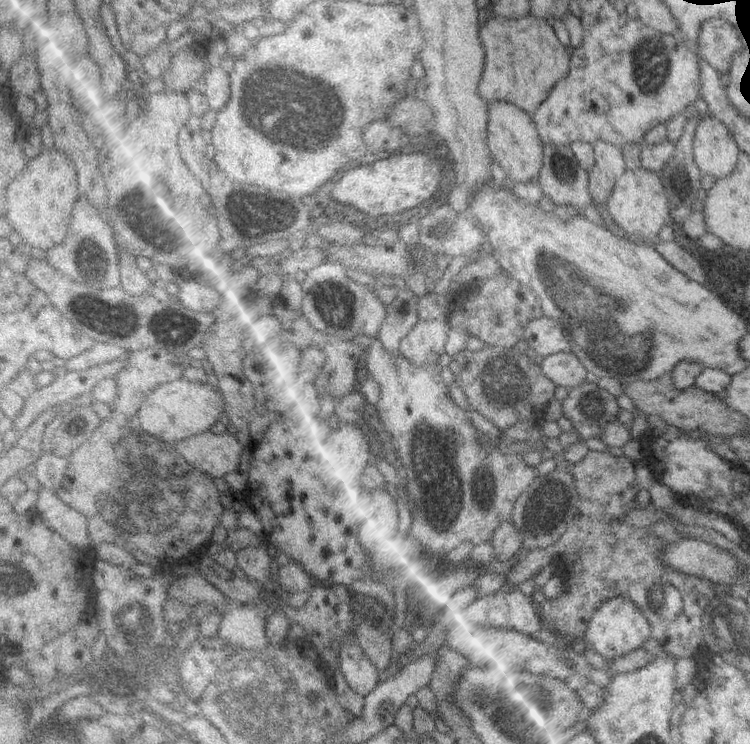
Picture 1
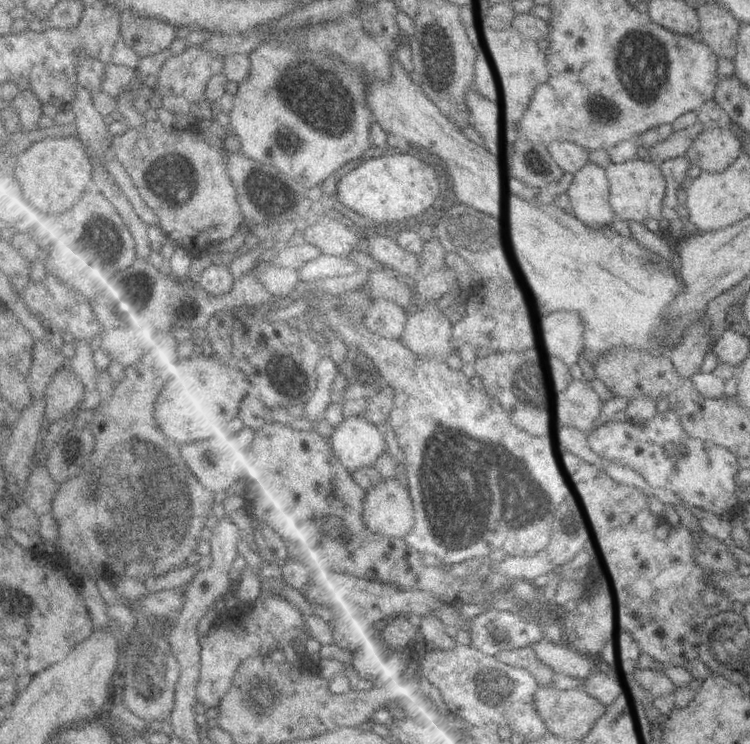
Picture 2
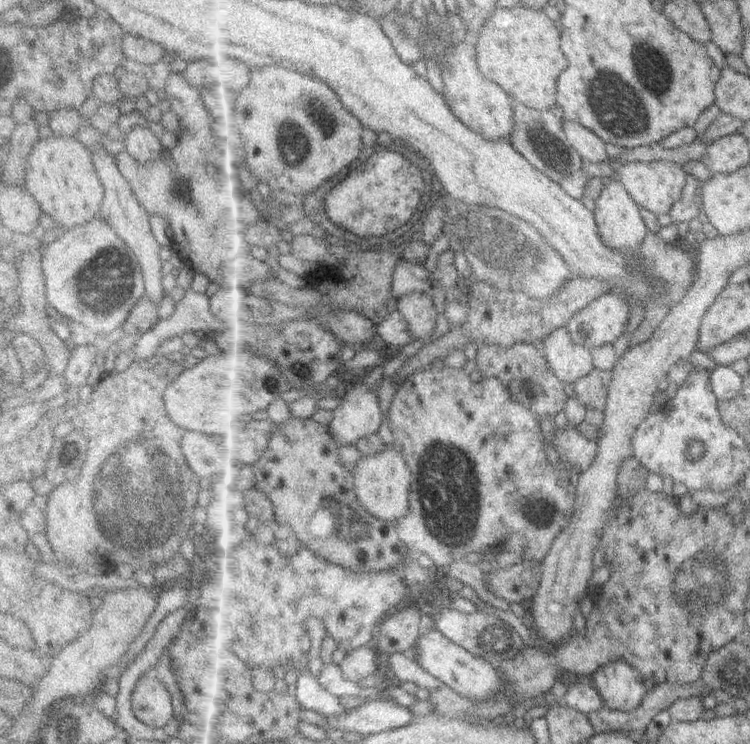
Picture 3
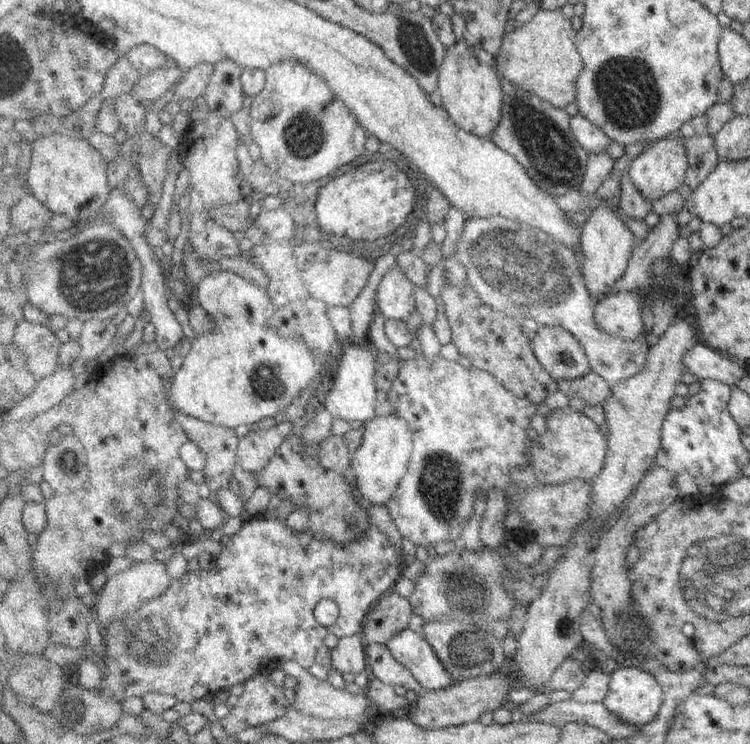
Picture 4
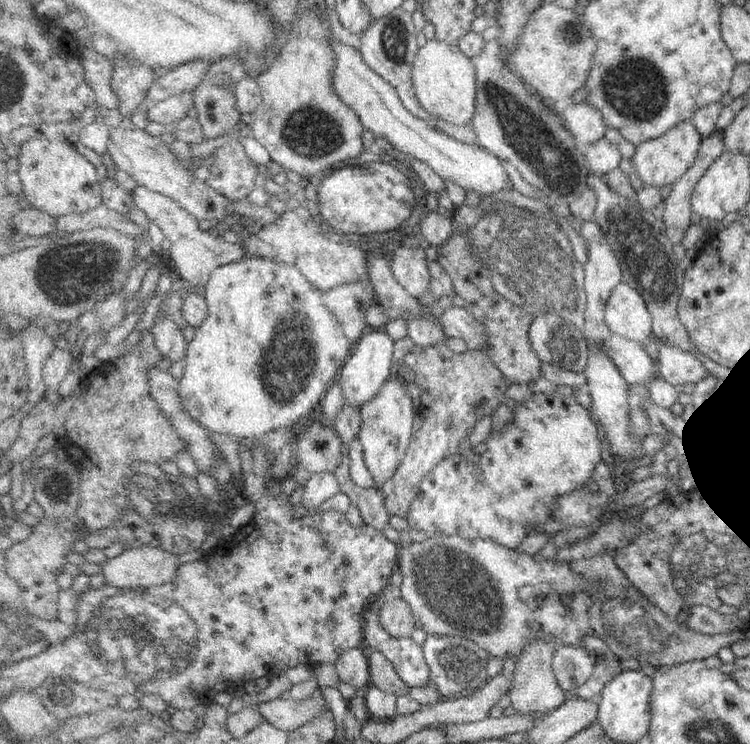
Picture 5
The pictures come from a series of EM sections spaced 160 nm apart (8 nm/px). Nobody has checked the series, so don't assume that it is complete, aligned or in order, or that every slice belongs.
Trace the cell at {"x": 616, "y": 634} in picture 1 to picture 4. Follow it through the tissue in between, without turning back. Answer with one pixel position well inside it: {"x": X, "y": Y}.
{"x": 636, "y": 698}

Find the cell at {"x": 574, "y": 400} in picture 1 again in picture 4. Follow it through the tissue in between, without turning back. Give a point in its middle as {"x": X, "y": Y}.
{"x": 594, "y": 389}

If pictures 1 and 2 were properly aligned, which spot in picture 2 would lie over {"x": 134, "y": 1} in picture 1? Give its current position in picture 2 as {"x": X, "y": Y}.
{"x": 142, "y": 1}

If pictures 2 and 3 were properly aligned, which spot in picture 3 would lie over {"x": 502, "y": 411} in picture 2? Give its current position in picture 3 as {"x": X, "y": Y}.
{"x": 491, "y": 410}

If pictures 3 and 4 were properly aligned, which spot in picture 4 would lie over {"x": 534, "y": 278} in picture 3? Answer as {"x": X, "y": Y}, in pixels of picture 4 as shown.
{"x": 523, "y": 289}

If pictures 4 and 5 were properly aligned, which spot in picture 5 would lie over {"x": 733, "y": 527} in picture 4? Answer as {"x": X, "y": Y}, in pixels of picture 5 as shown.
{"x": 719, "y": 526}

